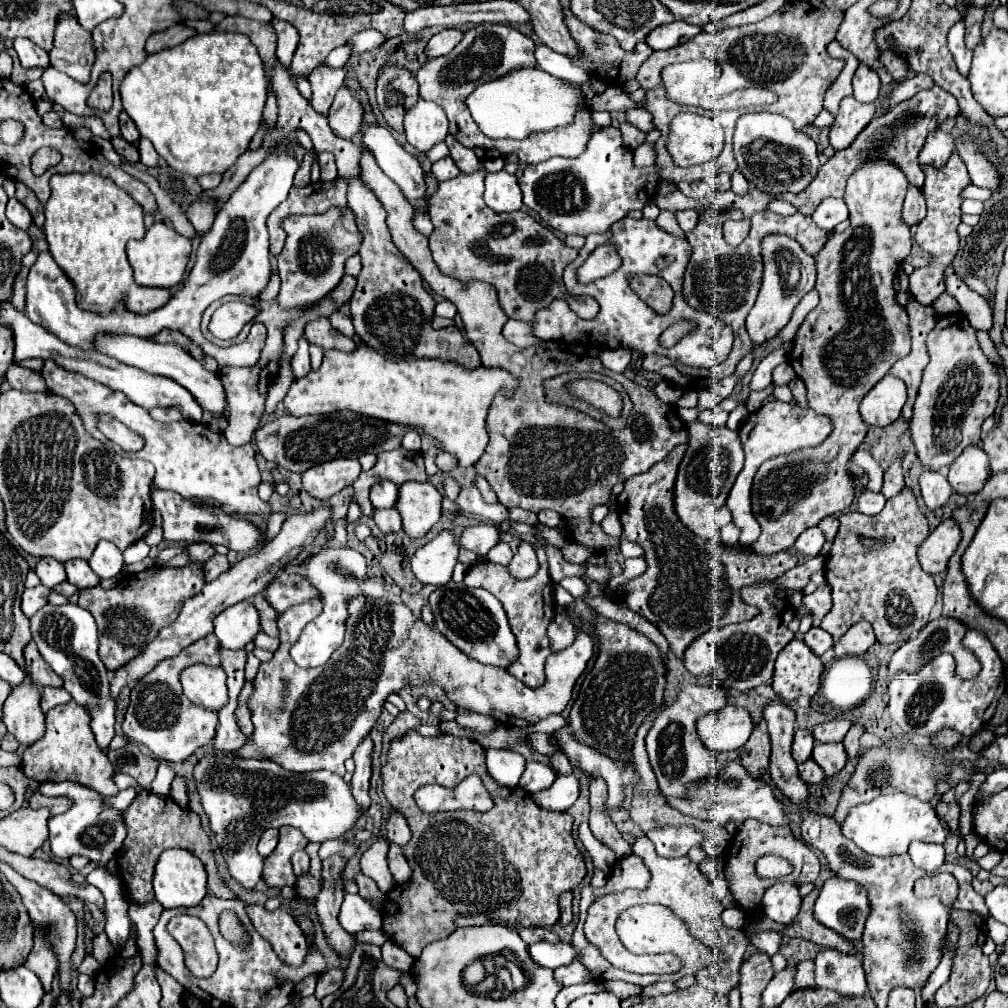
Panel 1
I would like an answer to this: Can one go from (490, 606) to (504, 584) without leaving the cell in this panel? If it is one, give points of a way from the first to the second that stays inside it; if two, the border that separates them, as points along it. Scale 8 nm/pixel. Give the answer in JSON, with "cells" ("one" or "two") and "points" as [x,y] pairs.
{"cells":"two","points":[[463,582],[468,587],[484,588],[493,593],[494,597],[502,604],[504,611],[506,611],[519,649],[518,660],[511,668]]}

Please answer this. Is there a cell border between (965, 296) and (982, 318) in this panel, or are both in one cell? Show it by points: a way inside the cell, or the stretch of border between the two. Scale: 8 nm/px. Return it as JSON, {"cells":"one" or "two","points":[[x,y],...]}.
{"cells":"one","points":[[972,307]]}

